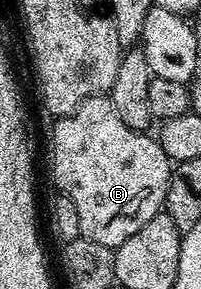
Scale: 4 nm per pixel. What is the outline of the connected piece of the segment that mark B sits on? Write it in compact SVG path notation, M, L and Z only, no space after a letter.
M105 94L83 100L75 112L52 123L53 182L79 211L81 237L116 248L151 216L162 213L174 167L152 133L127 128L114 117L115 107Z

